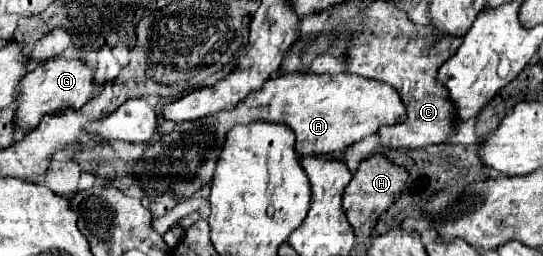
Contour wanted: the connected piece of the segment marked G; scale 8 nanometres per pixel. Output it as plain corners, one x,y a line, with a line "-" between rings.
54,56
50,60
38,62
32,72
20,80
20,96
16,102
16,126
30,132
38,126
40,118
58,112
64,106
82,108
94,94
96,84
92,82
92,68
84,60
72,60
66,56

